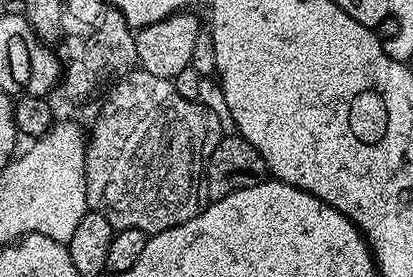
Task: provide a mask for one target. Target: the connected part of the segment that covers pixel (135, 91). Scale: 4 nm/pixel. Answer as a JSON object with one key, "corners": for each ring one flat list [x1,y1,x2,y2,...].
{"corners":[[131,69,119,80,104,101,103,112,85,143,83,175,87,179,87,205,106,217,111,227,141,229,152,236,189,221,201,210,201,203,195,200,195,158,204,154,207,115,202,105,181,94,171,79]]}

